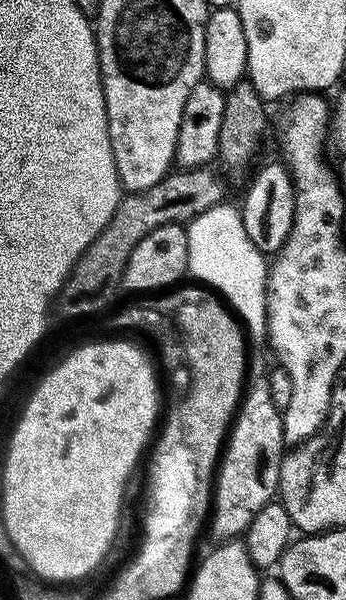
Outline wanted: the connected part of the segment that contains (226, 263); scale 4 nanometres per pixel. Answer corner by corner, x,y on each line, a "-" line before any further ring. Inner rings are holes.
228,205
215,206
192,219
188,236
188,269
191,277
201,278
196,280
226,299
227,305
235,311
243,329
250,335
251,345
253,342
254,345
263,347
268,332
270,266
266,255
254,248
254,244
250,244
243,213
237,207
235,210

